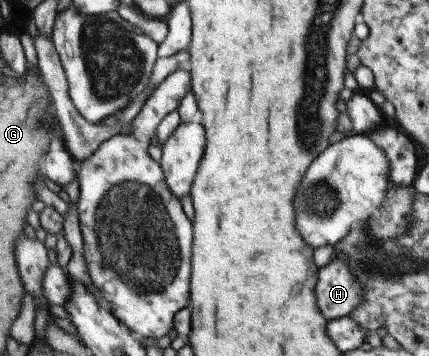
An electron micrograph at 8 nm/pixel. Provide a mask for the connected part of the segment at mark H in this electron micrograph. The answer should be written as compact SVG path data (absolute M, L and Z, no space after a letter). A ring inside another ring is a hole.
M344 254L331 256L330 261L318 270L314 292L318 292L318 312L322 312L326 320L348 317L360 306L364 294L362 284L352 278Z

